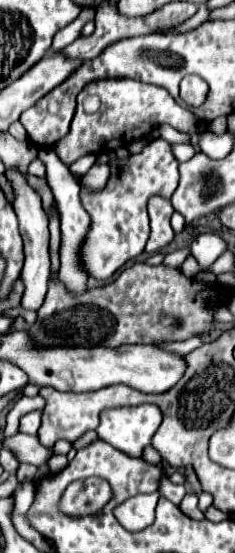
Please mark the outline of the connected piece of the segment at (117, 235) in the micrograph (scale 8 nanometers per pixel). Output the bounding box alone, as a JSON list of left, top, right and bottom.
[81,140,179,280]

